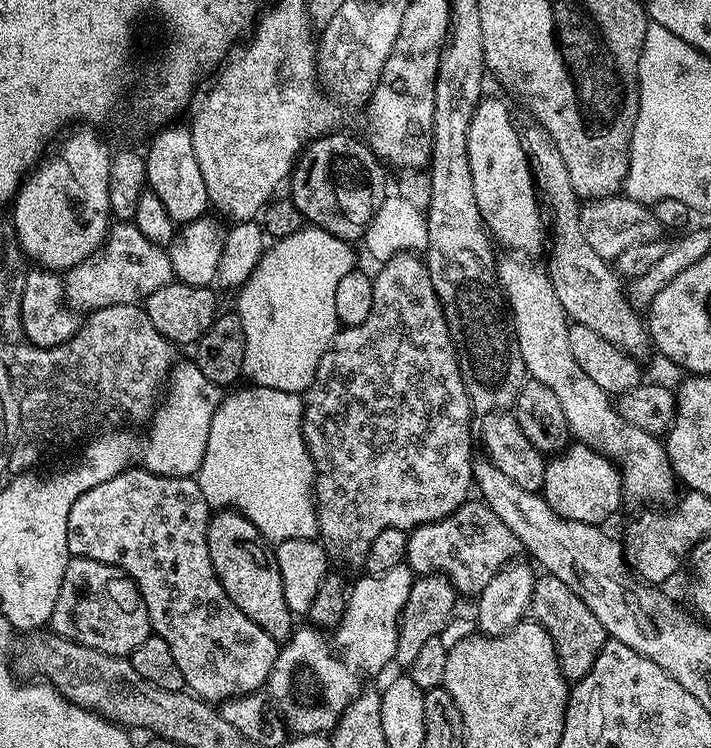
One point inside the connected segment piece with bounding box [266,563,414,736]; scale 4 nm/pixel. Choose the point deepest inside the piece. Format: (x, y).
(317, 674)

